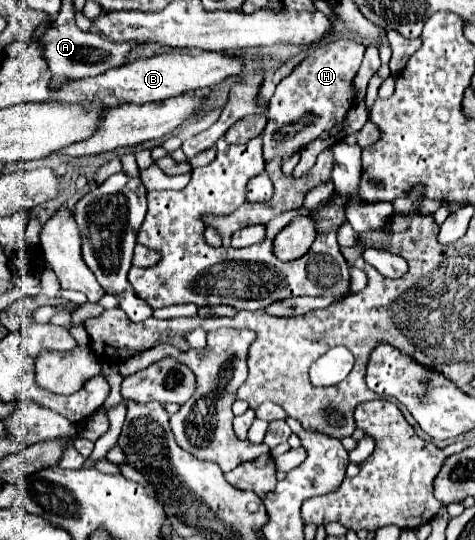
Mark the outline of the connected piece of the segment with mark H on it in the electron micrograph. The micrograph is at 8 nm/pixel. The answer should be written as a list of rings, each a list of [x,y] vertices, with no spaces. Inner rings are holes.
[[[338,40],[332,44],[322,44],[314,48],[308,58],[296,66],[296,70],[286,76],[270,98],[268,124],[262,132],[264,138],[264,160],[276,156],[288,158],[296,150],[304,148],[308,142],[318,138],[322,132],[332,130],[342,122],[352,106],[354,78],[364,56],[364,46],[352,40]]]

